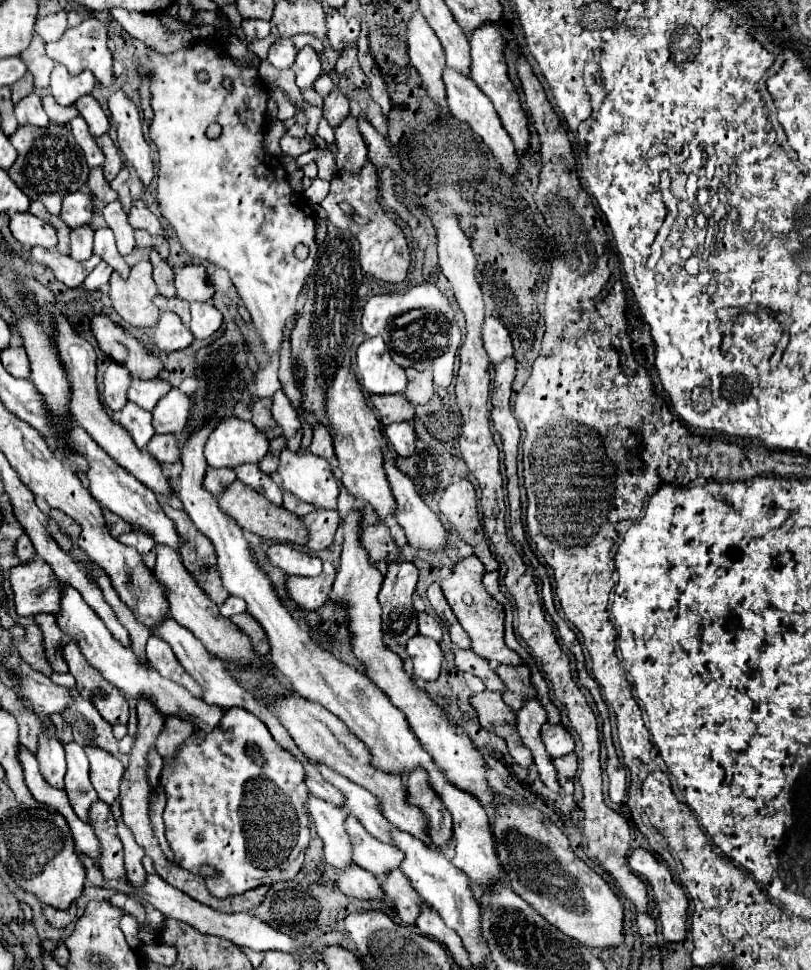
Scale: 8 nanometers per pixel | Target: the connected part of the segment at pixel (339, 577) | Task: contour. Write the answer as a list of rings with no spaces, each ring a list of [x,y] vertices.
[[[352,508],[348,516],[342,522],[344,530],[344,546],[342,546],[342,558],[340,558],[340,568],[336,572],[336,580],[330,592],[330,600],[338,604],[346,604],[348,608],[348,632],[350,632],[350,646],[354,656],[362,664],[362,672],[406,714],[406,720],[410,722],[410,730],[414,730],[414,736],[422,746],[426,746],[426,752],[434,756],[434,762],[438,762],[438,768],[454,782],[454,786],[460,786],[460,790],[466,790],[468,794],[474,794],[478,802],[486,808],[494,808],[496,794],[488,784],[486,776],[486,760],[482,752],[472,744],[468,736],[458,734],[456,726],[448,720],[446,712],[442,706],[438,706],[424,690],[420,690],[414,680],[406,674],[402,658],[398,654],[390,652],[390,648],[384,644],[382,636],[382,606],[378,602],[378,592],[384,580],[382,570],[366,558],[366,550],[362,550],[362,544],[358,542],[358,508]]]

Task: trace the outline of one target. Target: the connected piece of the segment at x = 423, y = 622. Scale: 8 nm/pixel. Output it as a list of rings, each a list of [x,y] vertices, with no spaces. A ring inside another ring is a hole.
[[[420,612],[420,614],[418,614],[418,630],[420,630],[422,636],[430,636],[430,638],[434,638],[436,642],[442,638],[442,628],[440,628],[440,624],[438,624],[432,616],[428,616],[426,612]]]

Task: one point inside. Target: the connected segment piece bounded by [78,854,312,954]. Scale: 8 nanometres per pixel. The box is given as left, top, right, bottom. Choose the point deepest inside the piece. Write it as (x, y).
(244, 929)

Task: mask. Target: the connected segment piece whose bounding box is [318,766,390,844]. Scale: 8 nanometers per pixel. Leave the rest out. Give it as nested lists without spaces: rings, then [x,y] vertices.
[[[318,766],[318,770],[330,784],[344,792],[348,814],[356,816],[372,836],[390,844],[390,824],[386,822],[382,810],[378,810],[378,798],[374,798],[374,794],[370,794],[366,788],[350,782],[326,766]]]

